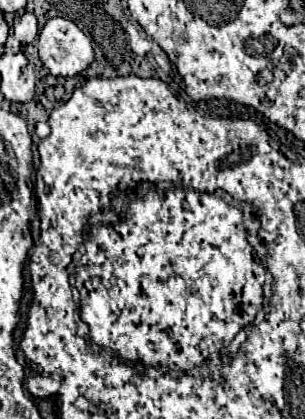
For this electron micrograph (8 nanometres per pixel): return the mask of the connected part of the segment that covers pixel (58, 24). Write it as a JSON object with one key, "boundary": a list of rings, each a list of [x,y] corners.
{"boundary":[[[63,17],[49,19],[37,39],[39,59],[51,75],[73,77],[85,71],[95,55],[91,39],[71,21]]]}

